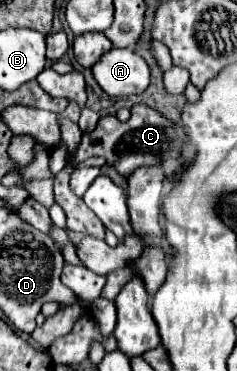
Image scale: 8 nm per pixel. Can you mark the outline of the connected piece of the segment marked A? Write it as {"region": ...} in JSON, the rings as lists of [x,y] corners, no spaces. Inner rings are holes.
{"region":[[[112,47],[94,67],[94,79],[110,97],[140,95],[150,85],[148,63],[132,49]]]}

